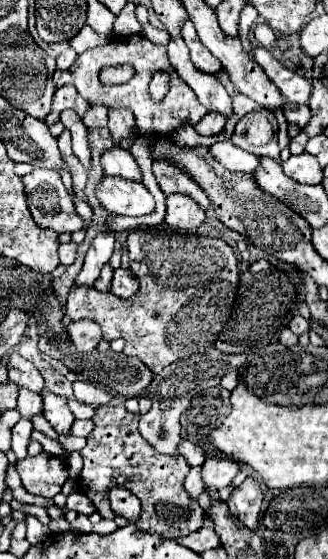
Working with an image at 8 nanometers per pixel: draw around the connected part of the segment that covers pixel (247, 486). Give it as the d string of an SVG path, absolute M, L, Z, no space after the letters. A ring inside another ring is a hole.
M247 477L239 487L233 489L231 497L227 499L227 505L233 517L237 517L245 527L255 531L259 527L257 517L261 511L261 501L261 485L253 477Z

